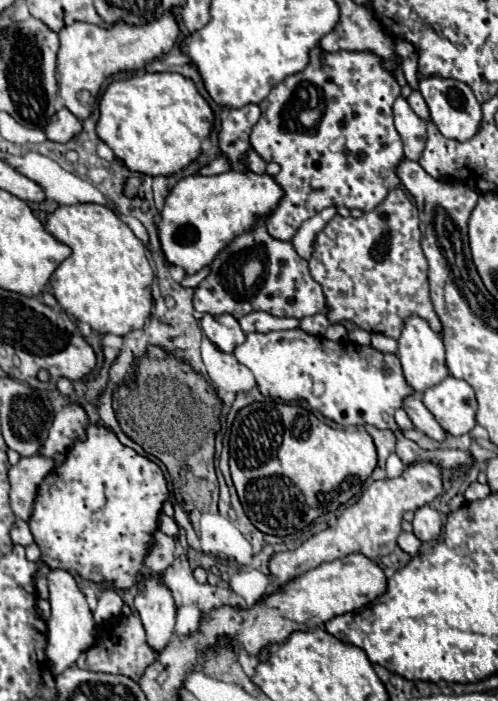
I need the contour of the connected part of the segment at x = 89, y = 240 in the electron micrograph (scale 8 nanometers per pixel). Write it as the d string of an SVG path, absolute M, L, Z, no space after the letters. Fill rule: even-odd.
M74 204L74 206L60 206L56 212L48 214L46 228L56 240L68 244L72 254L54 270L52 274L52 292L58 304L74 316L78 322L88 322L100 334L116 334L126 336L132 330L140 330L150 314L152 308L152 282L154 282L154 268L146 256L146 246L134 236L134 232L114 214L108 206L100 204Z

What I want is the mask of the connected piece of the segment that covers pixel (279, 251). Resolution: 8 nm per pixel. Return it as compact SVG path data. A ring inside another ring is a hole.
M260 220L252 226L250 232L238 236L236 240L232 240L218 256L216 260L210 264L212 270L208 274L208 278L196 288L194 292L194 308L200 314L212 314L212 316L220 316L224 312L242 318L248 312L254 310L262 310L268 312L272 316L294 316L294 318L306 318L312 314L328 314L328 304L324 298L324 292L320 288L320 284L316 284L316 280L312 280L310 272L308 272L308 262L302 260L294 246L290 242L280 242L280 240L272 240L272 236L268 236L266 232L266 224Z

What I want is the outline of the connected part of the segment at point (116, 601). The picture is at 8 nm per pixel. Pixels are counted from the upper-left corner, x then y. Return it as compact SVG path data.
M104 590L98 598L98 608L94 610L94 620L98 624L104 624L108 620L114 620L120 616L120 610L124 606L124 600L116 590Z

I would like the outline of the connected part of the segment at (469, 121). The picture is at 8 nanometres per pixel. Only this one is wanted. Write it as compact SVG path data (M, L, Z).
M428 76L428 78L418 78L418 90L430 108L432 122L438 126L438 130L446 138L464 142L464 140L470 140L480 130L482 108L478 104L478 100L474 98L472 90L468 88L468 84L458 82L458 80L450 80L450 78Z

